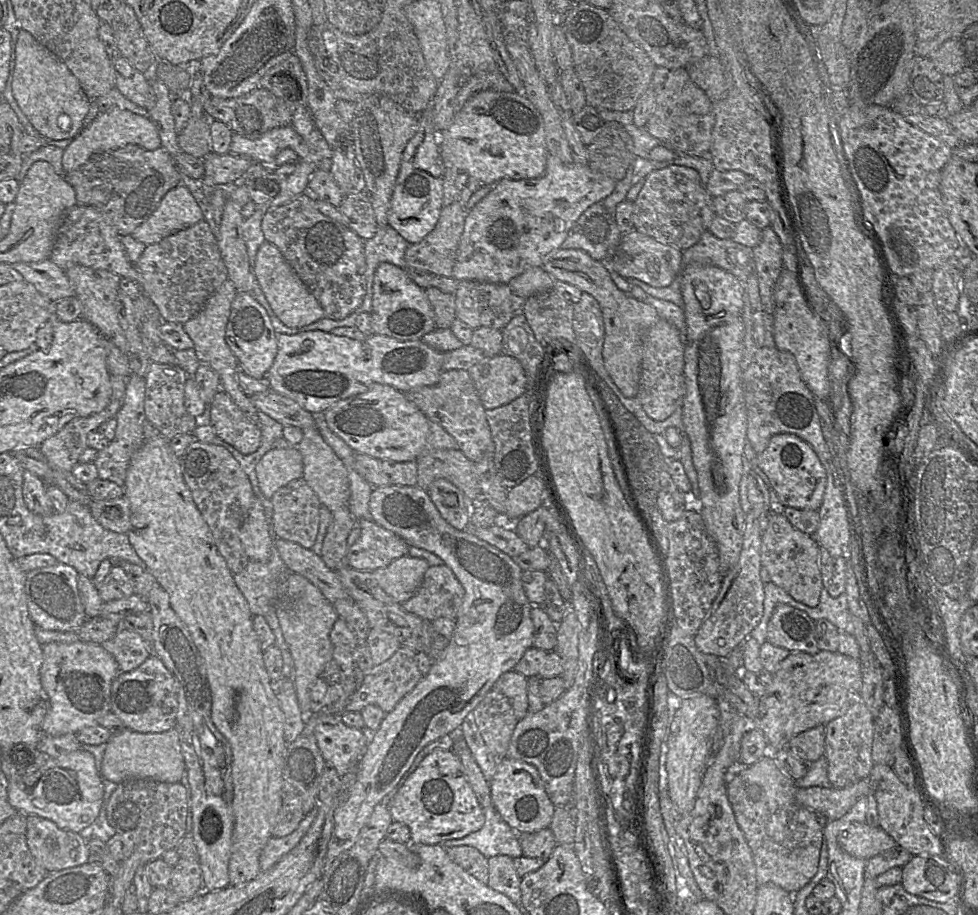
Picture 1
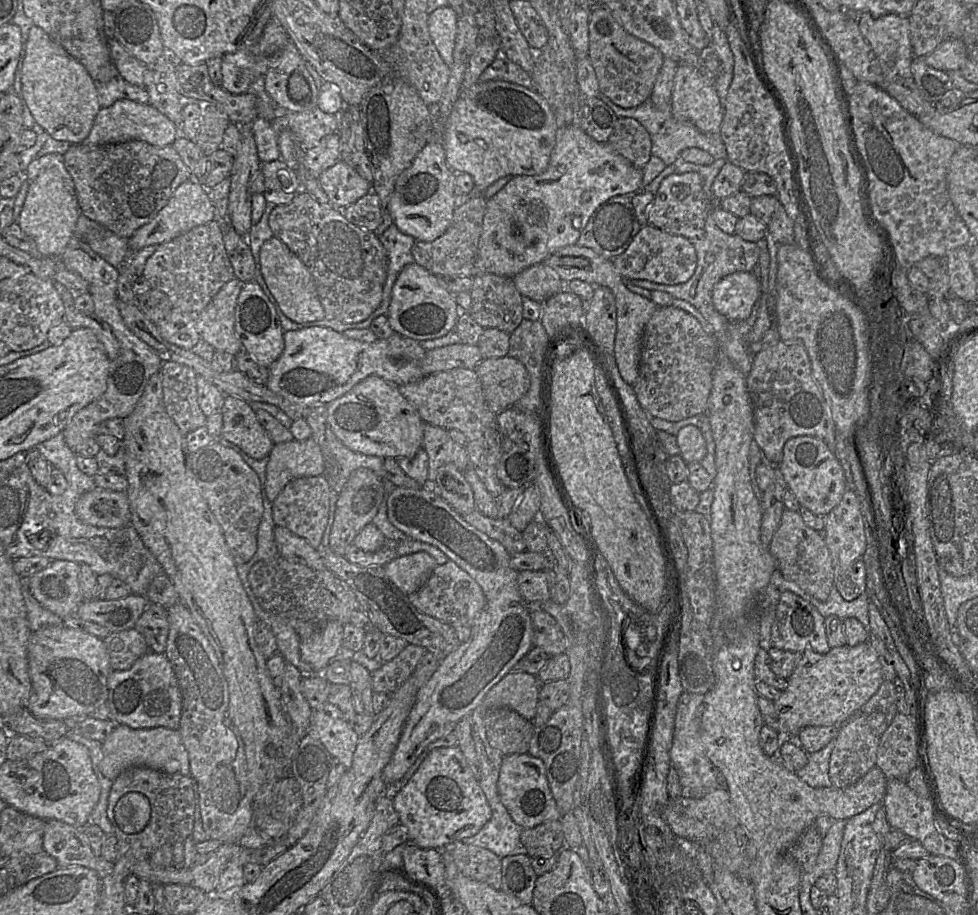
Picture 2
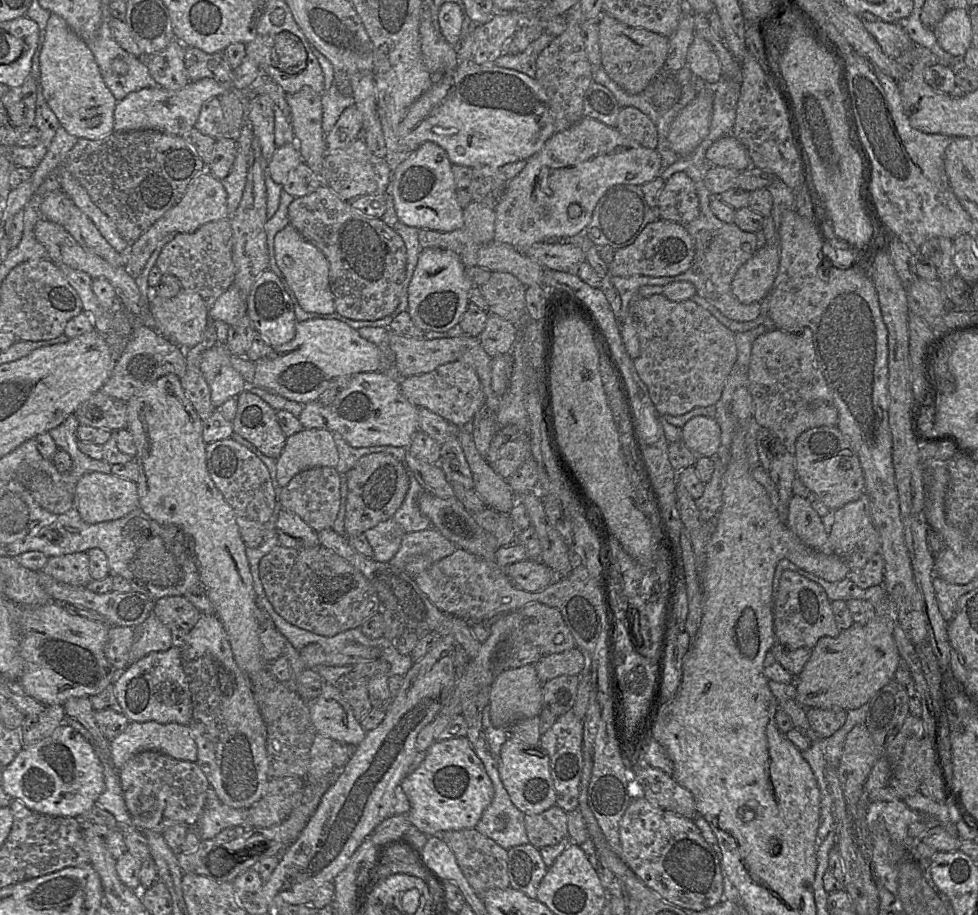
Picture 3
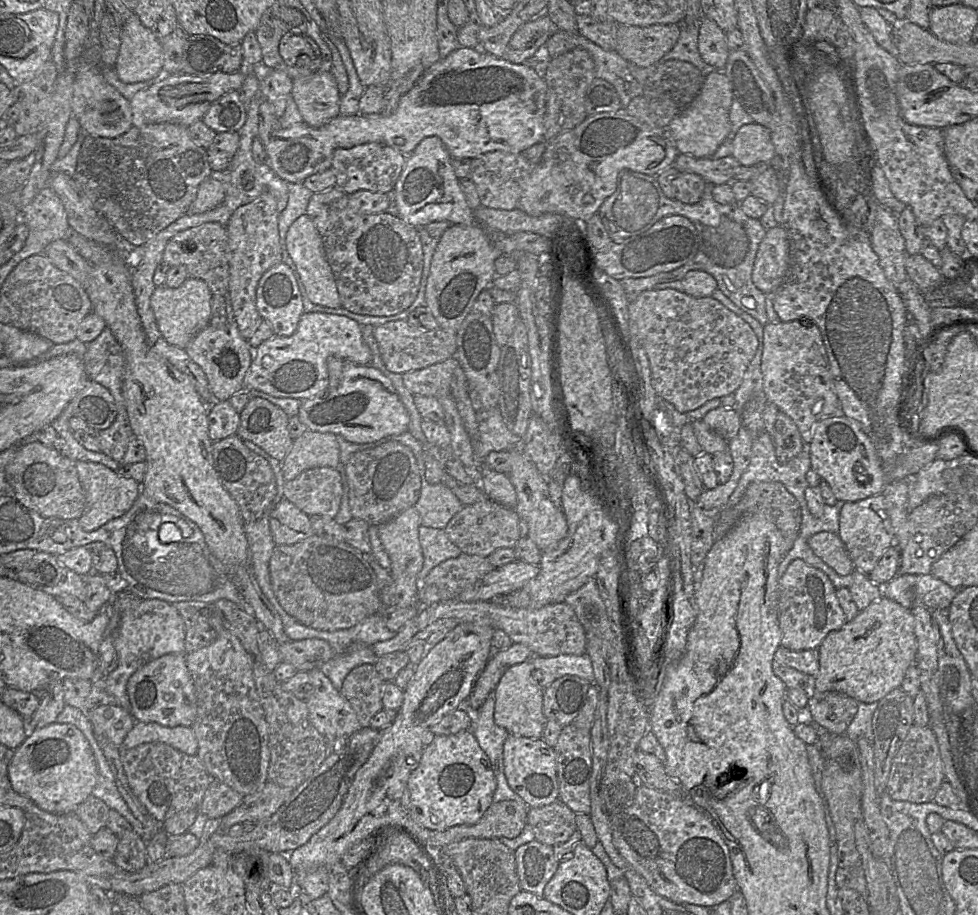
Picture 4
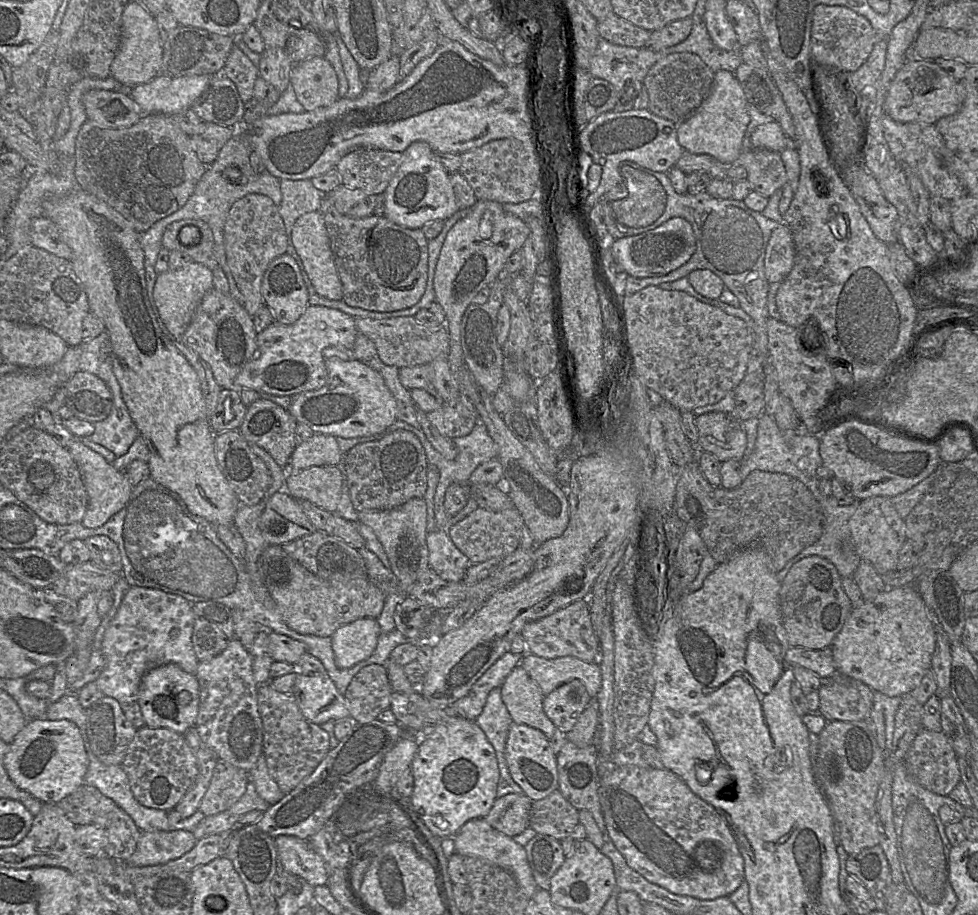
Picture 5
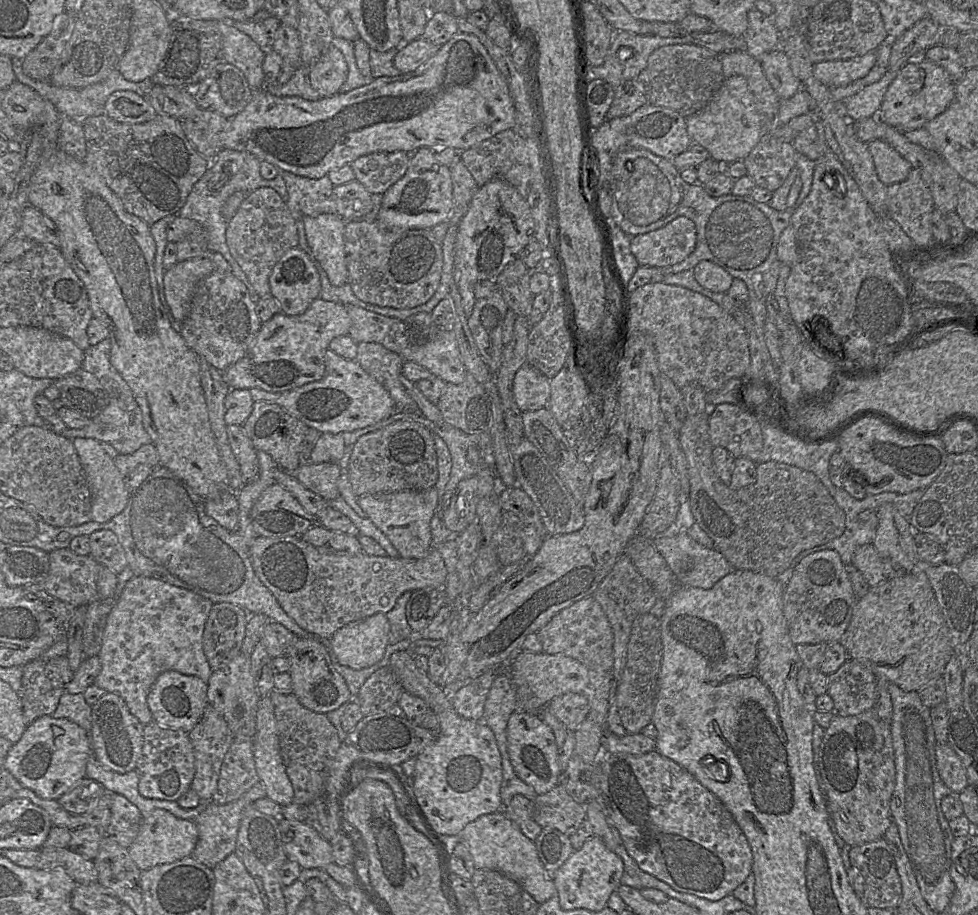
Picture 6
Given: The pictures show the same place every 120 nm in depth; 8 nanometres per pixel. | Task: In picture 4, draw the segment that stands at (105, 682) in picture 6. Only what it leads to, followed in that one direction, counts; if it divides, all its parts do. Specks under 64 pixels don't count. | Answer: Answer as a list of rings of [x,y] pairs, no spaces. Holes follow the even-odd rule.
[[[140,599],[139,604],[131,606],[121,614],[119,626],[114,632],[113,644],[118,656],[118,665],[106,676],[106,689],[114,696],[118,706],[130,712],[131,703],[127,694],[127,682],[129,678],[142,665],[163,655],[171,653],[187,654],[185,651],[185,624],[173,604],[160,599]]]

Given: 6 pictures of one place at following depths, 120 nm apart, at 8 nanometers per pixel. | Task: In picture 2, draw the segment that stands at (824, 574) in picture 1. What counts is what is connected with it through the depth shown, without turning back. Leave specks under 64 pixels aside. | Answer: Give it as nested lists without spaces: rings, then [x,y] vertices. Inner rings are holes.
[[[861,558],[853,561],[851,565],[834,564],[833,585],[845,600],[853,600],[865,592],[866,569]]]

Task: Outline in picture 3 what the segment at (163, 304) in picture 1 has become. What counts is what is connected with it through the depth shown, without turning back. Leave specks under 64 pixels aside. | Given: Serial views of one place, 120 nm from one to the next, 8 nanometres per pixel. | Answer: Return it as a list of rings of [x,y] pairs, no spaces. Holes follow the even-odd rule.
[[[229,218],[206,223],[191,233],[181,233],[174,236],[161,251],[156,265],[163,275],[174,275],[181,283],[182,290],[199,294],[210,309],[216,300],[234,284],[234,264],[232,261],[232,228]]]

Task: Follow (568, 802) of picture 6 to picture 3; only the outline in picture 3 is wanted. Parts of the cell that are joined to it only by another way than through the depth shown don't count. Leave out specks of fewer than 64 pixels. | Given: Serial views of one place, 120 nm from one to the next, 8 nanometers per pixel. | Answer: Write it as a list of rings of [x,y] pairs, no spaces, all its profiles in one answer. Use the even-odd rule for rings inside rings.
[[[557,805],[535,815],[525,815],[529,843],[540,849],[553,846],[567,837],[567,812]]]

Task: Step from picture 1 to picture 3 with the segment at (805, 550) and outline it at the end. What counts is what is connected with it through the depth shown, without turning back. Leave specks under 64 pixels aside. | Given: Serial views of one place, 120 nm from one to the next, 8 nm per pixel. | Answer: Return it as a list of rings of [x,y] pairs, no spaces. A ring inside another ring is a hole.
[[[797,495],[790,498],[786,524],[809,547],[824,554],[833,553],[822,517],[812,508],[808,498]]]

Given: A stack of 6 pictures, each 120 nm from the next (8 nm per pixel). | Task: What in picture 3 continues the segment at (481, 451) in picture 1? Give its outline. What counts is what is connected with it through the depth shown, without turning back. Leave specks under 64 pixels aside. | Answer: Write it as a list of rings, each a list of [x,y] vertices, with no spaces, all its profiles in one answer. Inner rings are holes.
[[[460,360],[440,365],[427,373],[401,377],[399,383],[402,393],[417,408],[426,408],[457,426],[463,426],[469,421],[473,424],[473,417],[483,399],[476,372]]]

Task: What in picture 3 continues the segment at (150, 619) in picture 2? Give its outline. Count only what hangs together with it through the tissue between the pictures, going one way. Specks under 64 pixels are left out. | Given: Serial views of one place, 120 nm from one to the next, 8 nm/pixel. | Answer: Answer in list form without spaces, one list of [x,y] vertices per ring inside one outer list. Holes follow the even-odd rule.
[[[184,596],[164,597],[155,601],[152,613],[169,628],[172,647],[179,649],[186,643],[187,635],[202,614]]]

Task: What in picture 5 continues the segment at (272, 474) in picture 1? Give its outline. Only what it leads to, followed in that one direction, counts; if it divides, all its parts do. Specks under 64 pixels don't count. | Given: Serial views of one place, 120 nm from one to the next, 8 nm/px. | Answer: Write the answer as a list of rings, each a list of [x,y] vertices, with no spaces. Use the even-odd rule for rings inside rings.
[[[314,433],[309,439],[296,445],[287,472],[297,472],[311,466],[338,466],[342,454],[335,436]]]

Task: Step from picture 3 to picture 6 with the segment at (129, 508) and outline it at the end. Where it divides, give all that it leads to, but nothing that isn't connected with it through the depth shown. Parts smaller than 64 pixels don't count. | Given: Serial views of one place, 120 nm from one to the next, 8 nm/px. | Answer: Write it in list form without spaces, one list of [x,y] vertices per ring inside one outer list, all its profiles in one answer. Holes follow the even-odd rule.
[[[77,437],[72,442],[91,491],[91,521],[106,523],[124,510],[131,490],[125,483],[124,475],[116,467],[114,459],[103,450],[99,441],[93,438]]]

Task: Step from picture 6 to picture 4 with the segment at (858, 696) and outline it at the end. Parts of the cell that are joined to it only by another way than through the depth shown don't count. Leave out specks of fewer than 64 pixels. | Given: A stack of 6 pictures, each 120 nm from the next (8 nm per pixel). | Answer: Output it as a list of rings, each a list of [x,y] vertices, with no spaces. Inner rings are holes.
[[[811,691],[805,713],[808,721],[825,728],[830,734],[843,734],[860,702],[837,691]]]

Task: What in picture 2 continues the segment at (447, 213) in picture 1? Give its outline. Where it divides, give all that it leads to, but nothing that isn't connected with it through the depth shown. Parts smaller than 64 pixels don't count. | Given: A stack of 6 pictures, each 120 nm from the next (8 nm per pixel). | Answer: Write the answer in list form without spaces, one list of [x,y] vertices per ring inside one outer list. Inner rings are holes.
[[[472,196],[464,204],[455,207],[453,218],[446,231],[432,241],[415,240],[411,248],[414,262],[434,275],[471,276],[482,231],[486,200]]]

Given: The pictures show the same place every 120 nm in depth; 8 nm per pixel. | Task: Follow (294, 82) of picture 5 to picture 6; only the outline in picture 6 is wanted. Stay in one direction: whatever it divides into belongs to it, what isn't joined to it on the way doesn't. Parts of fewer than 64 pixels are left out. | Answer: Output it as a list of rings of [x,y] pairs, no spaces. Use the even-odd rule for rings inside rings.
[[[330,46],[322,56],[311,65],[310,84],[322,97],[337,94],[345,82],[348,65],[342,53],[334,46]]]

